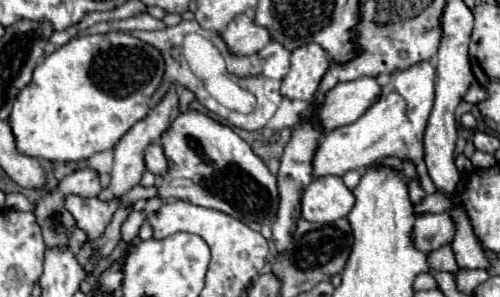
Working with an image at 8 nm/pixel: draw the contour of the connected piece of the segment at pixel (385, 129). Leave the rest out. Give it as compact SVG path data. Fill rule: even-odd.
M420 61L408 69L396 71L390 75L390 83L382 89L380 99L354 123L334 129L330 135L324 135L316 155L314 155L314 175L344 175L350 169L362 169L370 167L374 161L382 157L400 157L404 161L410 161L416 167L416 173L420 177L422 189L426 195L436 193L436 185L432 185L432 179L428 177L426 165L424 165L424 149L422 149L422 137L424 129L434 105L434 77L436 69L430 61Z

